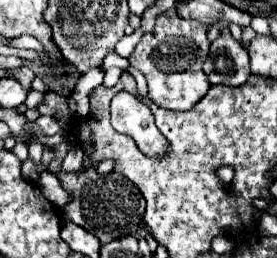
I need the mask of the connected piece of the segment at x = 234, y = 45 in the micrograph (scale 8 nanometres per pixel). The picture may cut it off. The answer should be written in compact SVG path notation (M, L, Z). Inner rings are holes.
M225 30L217 40L211 42L209 56L203 64L209 84L241 86L251 76L247 50Z

